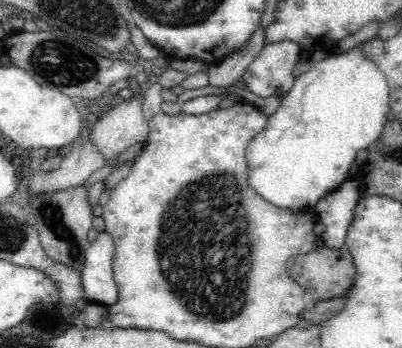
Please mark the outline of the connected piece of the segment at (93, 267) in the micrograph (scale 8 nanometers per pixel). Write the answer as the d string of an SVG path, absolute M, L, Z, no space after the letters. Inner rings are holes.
M99 232L97 240L87 248L81 273L86 299L94 305L113 306L117 301L117 284L112 268L115 243L109 233Z

